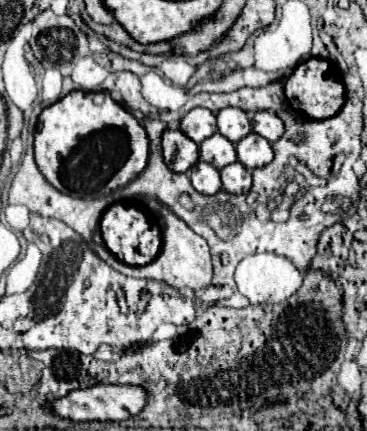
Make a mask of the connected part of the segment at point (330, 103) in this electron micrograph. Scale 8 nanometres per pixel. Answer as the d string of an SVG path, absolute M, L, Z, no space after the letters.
M310 58L302 62L284 82L284 94L292 110L306 114L310 120L324 120L332 118L340 112L344 104L344 84L336 70L336 64L322 58Z

